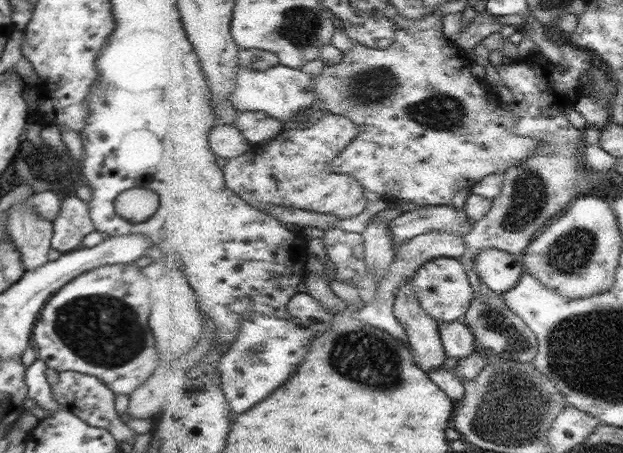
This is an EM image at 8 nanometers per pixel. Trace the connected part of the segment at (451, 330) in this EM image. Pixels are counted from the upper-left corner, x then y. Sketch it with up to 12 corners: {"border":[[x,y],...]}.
{"border":[[465,320],[439,322],[450,357],[466,359],[478,350]]}

